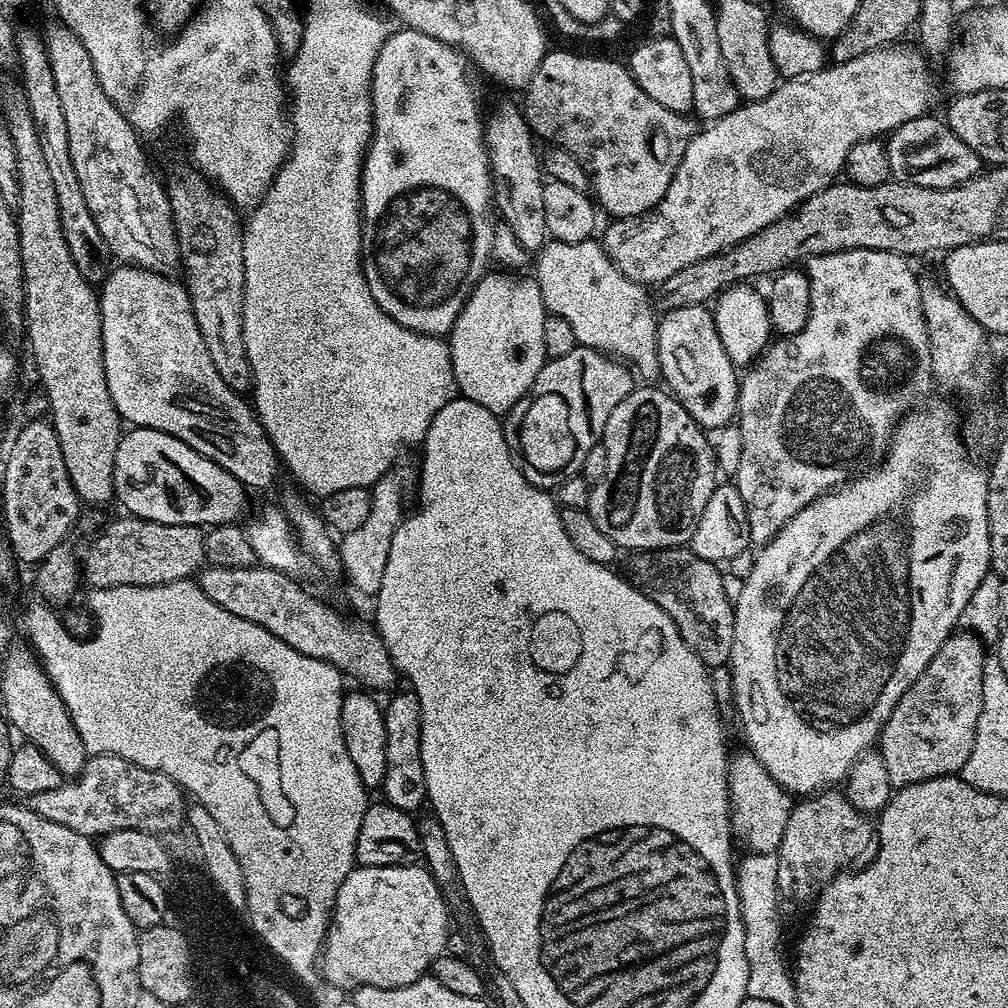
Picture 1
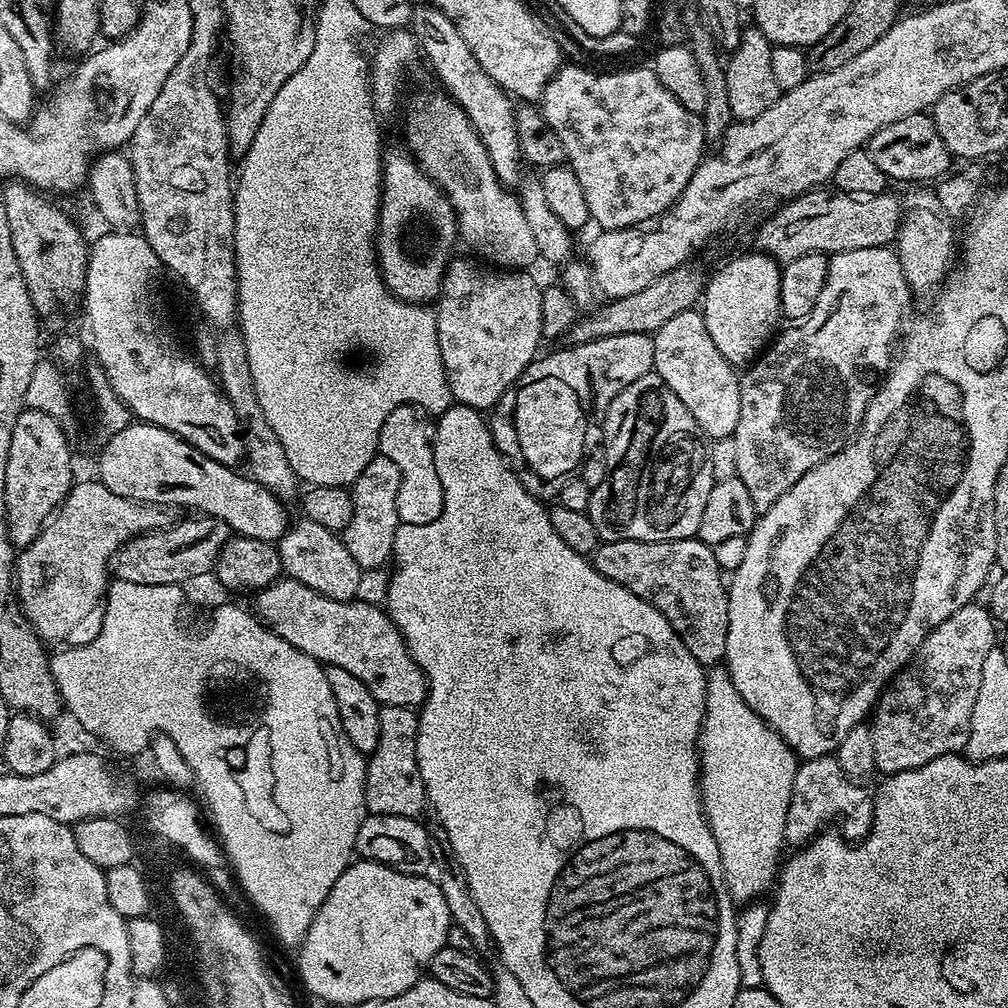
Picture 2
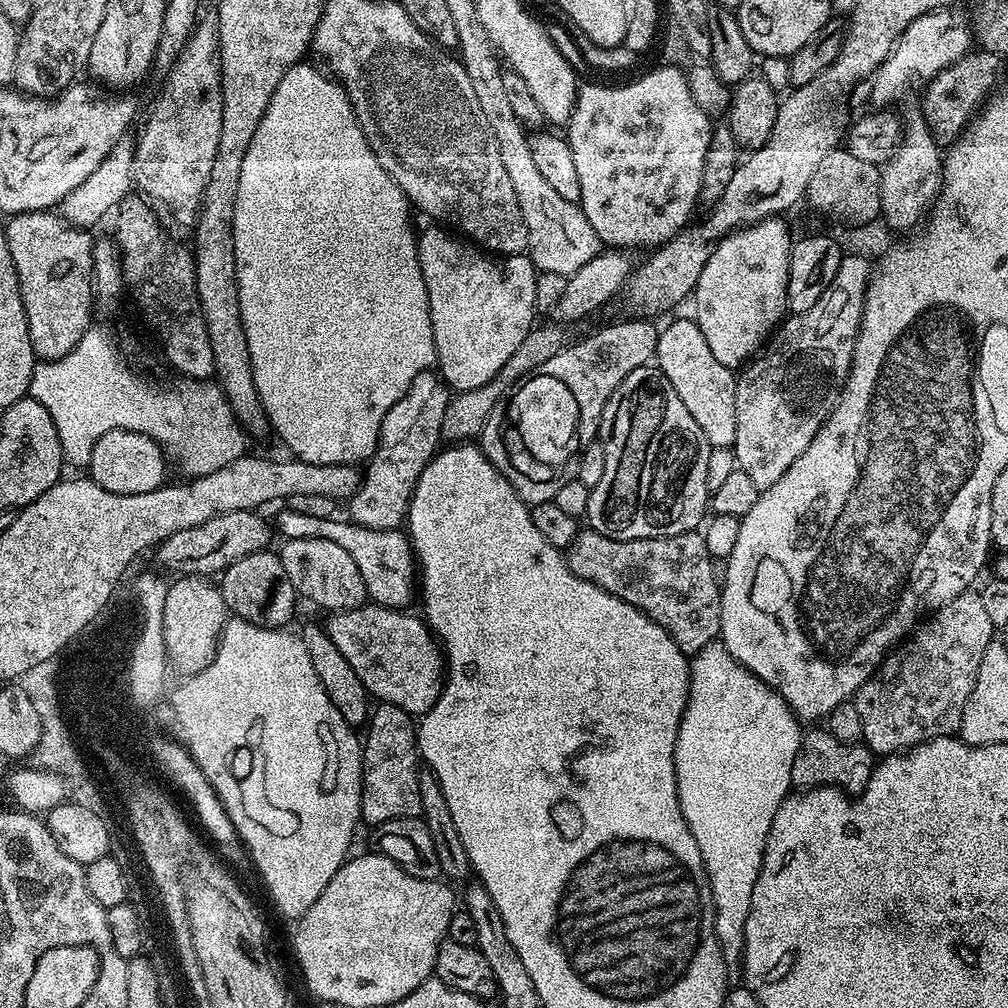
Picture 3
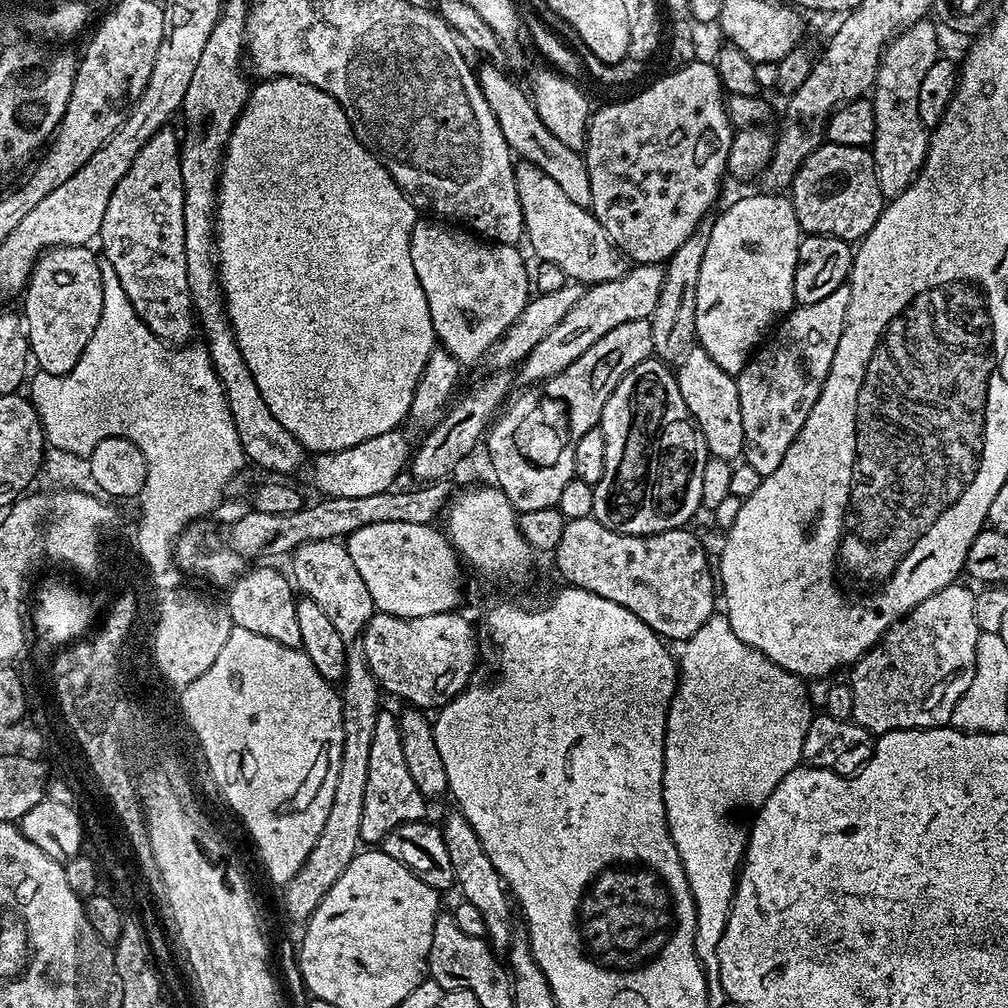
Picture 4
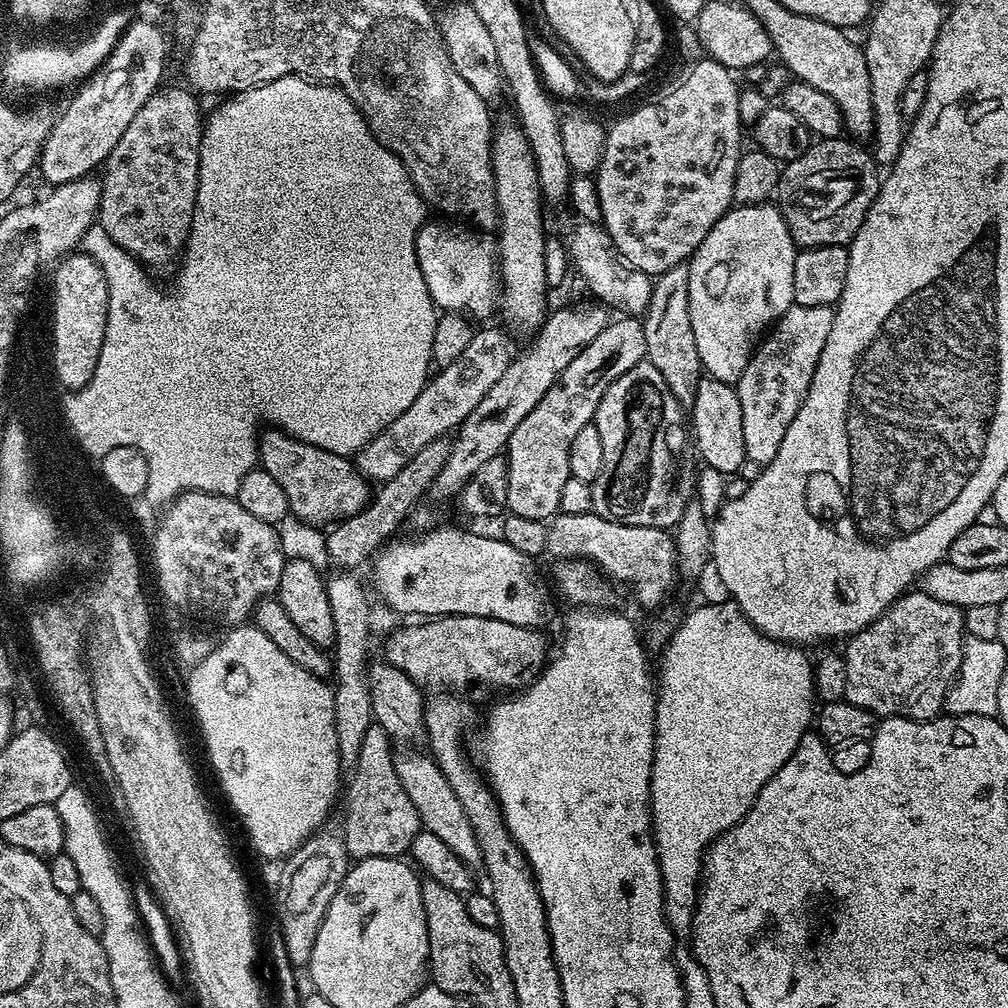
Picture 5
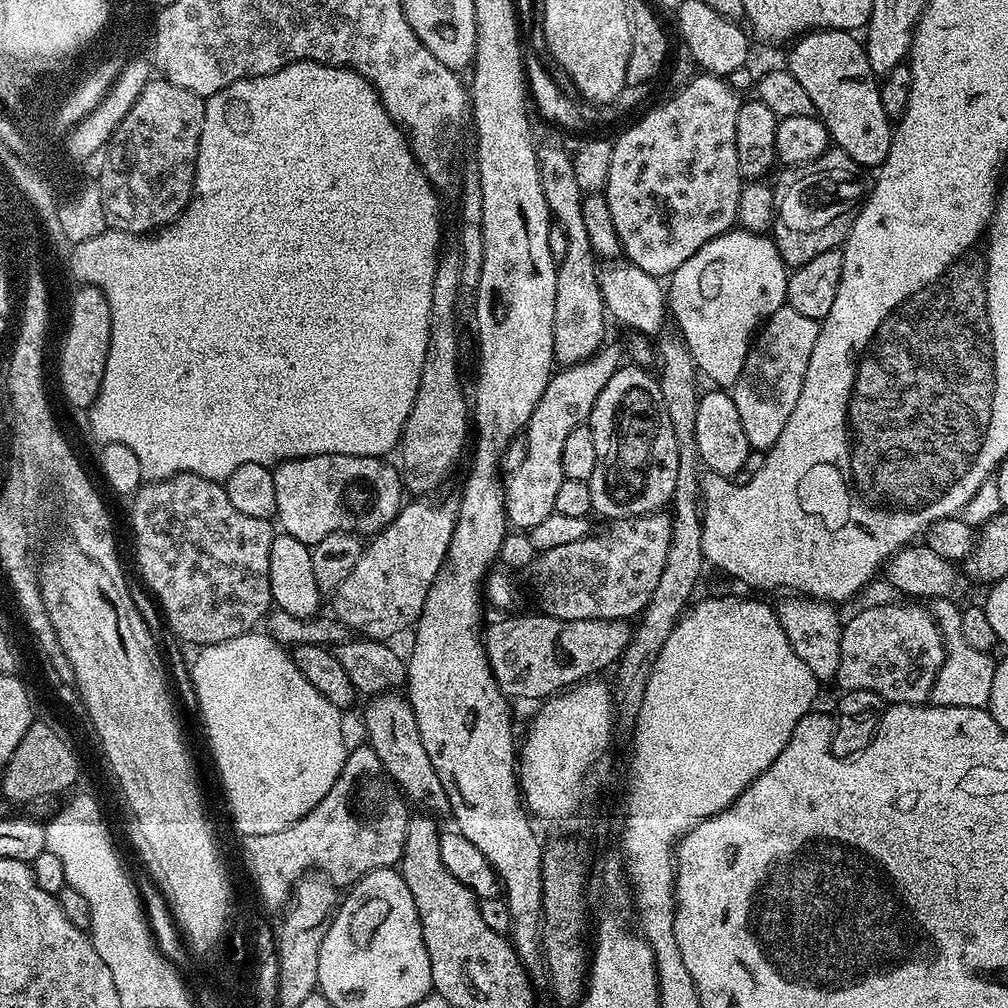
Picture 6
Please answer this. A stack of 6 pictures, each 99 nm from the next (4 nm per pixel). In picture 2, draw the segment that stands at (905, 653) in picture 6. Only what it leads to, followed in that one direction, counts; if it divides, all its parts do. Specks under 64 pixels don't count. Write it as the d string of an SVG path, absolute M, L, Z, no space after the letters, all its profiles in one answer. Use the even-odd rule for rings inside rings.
M973 602L954 610L946 622L942 622L924 639L912 660L892 683L881 692L875 708L870 713L870 727L874 734L874 762L876 772L891 774L902 770L914 770L934 762L934 758L963 753L970 738L970 714L974 714L974 698L978 698L978 686L982 683L982 665L986 654L997 647L997 621L983 603Z

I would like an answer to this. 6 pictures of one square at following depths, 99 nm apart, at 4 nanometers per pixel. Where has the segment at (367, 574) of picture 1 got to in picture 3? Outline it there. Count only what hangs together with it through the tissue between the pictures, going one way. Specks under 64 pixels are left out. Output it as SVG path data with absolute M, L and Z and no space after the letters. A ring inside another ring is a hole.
M425 430L403 437L401 441L380 441L365 465L359 490L348 502L351 521L368 529L399 529L408 513L418 478L441 444L440 433L436 430Z

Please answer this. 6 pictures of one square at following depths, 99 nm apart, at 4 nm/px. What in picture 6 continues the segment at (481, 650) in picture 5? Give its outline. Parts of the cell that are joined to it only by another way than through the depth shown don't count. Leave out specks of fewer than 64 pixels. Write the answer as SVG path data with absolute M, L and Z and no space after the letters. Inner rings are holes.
M535 615L508 616L482 632L494 678L513 701L544 700L595 677L603 668L611 669L632 637L633 625L627 620L563 620Z

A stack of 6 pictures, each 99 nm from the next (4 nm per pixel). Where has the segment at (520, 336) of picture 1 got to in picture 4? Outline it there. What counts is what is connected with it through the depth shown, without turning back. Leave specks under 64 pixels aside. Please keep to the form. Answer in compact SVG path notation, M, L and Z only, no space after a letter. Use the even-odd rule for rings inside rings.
M428 218L417 219L410 234L410 262L414 262L414 274L418 274L418 282L422 282L436 339L439 347L451 354L461 366L476 364L483 356L485 359L491 353L492 347L503 338L506 330L528 304L530 268L524 265L524 256L517 245L494 244L477 238L463 227L424 219Z

